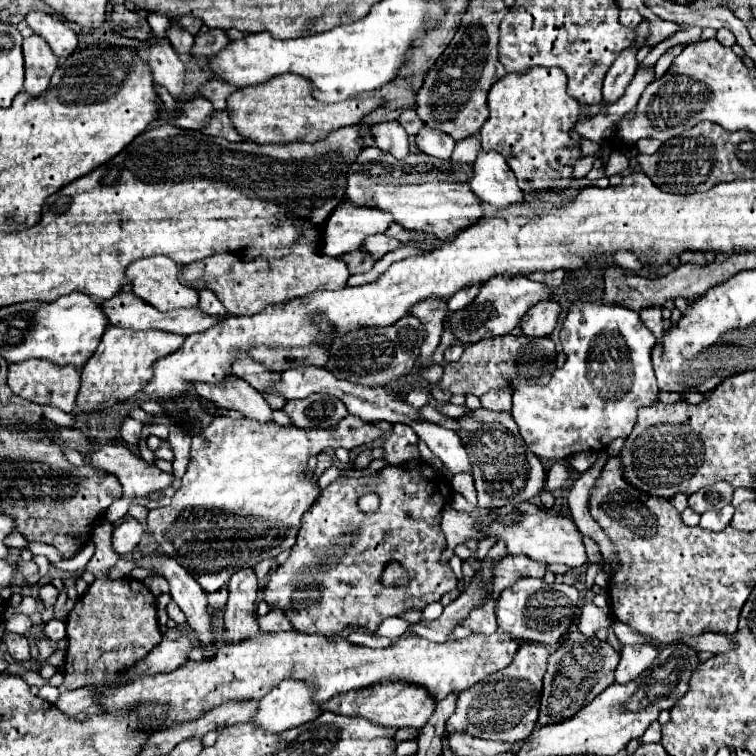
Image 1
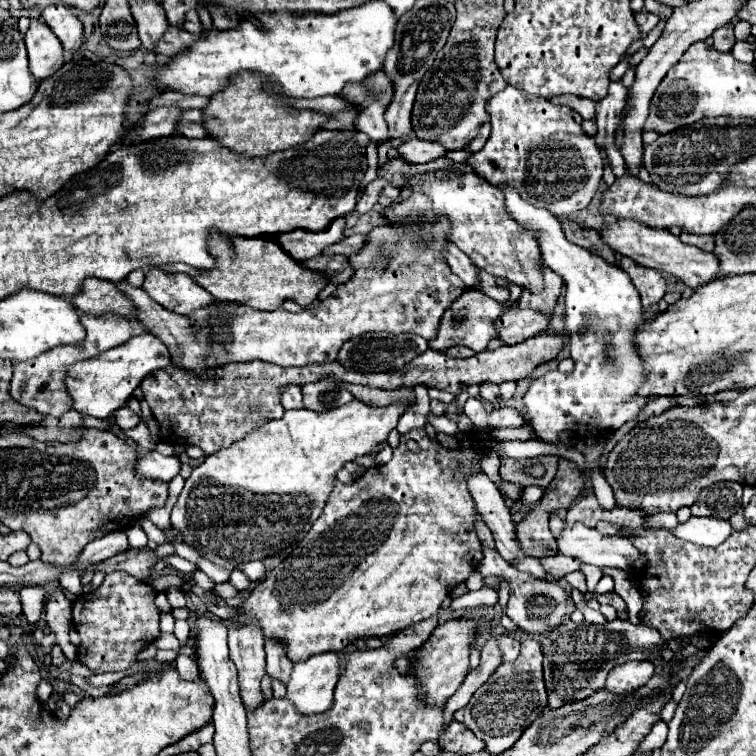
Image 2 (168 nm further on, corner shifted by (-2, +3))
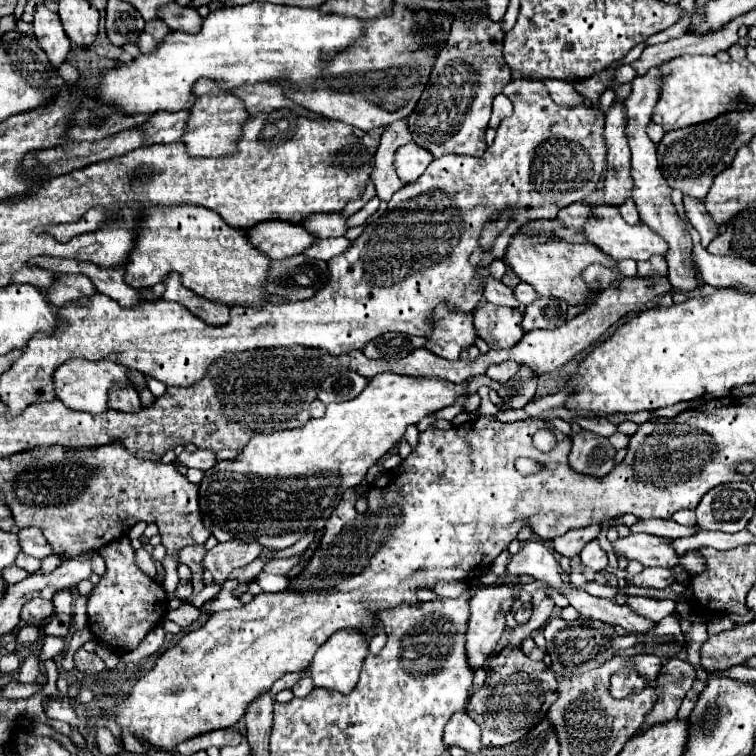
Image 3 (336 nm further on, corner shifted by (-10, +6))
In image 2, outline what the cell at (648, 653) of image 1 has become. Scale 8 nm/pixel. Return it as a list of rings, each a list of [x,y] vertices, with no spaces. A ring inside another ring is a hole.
[[[650,660],[626,662],[626,664],[612,668],[604,688],[610,692],[616,692],[616,694],[624,694],[624,692],[638,688],[640,684],[646,684],[650,680],[652,672],[654,672],[654,666]]]

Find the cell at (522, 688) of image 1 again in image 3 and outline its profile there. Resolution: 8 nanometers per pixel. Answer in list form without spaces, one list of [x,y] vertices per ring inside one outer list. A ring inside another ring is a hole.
[[[504,647],[488,661],[488,665],[494,665],[490,681],[474,693],[468,705],[468,715],[482,729],[484,747],[502,747],[524,737],[524,733],[546,717],[548,707],[558,697],[558,685],[552,669],[548,669],[542,661],[528,659],[520,647]]]

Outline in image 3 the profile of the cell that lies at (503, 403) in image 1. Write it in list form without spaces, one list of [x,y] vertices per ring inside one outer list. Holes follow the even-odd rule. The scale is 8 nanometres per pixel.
[[[504,361],[500,365],[490,365],[486,375],[492,377],[494,381],[508,381],[516,373],[516,369],[518,369],[518,365],[514,361]]]

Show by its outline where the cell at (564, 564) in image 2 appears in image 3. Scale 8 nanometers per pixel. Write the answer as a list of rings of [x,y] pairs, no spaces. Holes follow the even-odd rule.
[[[590,541],[584,551],[582,551],[582,561],[586,567],[590,567],[592,571],[604,571],[608,567],[608,557],[606,557],[606,551],[598,545],[598,541]]]

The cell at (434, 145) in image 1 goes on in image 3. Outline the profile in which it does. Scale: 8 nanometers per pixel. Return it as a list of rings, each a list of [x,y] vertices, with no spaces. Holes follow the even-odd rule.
[[[408,143],[400,147],[394,157],[394,165],[396,165],[396,173],[400,181],[402,183],[416,181],[432,163],[432,159],[434,159],[432,153],[428,153],[426,149],[420,149],[416,143]]]

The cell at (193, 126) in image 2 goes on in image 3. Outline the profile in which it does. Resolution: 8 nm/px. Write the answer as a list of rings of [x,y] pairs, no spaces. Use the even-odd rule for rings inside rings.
[[[158,111],[158,113],[154,113],[146,123],[140,125],[140,129],[144,131],[144,145],[180,141],[180,137],[184,135],[186,119],[188,119],[188,111],[180,111],[180,113]]]

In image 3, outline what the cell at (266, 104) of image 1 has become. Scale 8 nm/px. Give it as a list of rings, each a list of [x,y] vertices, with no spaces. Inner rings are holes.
[[[200,81],[194,83],[194,105],[190,109],[190,117],[186,121],[186,133],[182,135],[182,143],[186,145],[186,151],[190,157],[220,157],[226,153],[234,153],[236,151],[236,141],[242,133],[242,125],[248,119],[248,113],[244,109],[244,103],[234,97],[228,91],[222,89],[208,89],[208,91],[200,91]]]

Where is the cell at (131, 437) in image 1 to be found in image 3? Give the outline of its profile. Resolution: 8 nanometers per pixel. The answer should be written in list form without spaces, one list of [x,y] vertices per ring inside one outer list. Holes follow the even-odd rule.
[[[128,383],[128,389],[110,387],[108,407],[118,409],[118,411],[126,411],[126,413],[134,413],[134,411],[140,411],[142,405],[140,405],[140,399],[138,399],[138,391],[132,387],[132,383]]]

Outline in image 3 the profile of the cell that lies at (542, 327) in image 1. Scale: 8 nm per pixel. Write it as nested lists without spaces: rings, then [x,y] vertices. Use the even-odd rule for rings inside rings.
[[[488,301],[474,309],[474,329],[490,349],[508,349],[524,335],[520,329],[522,313],[510,307],[498,307]]]

